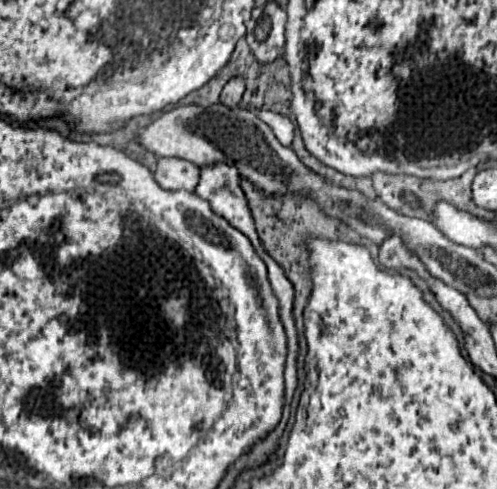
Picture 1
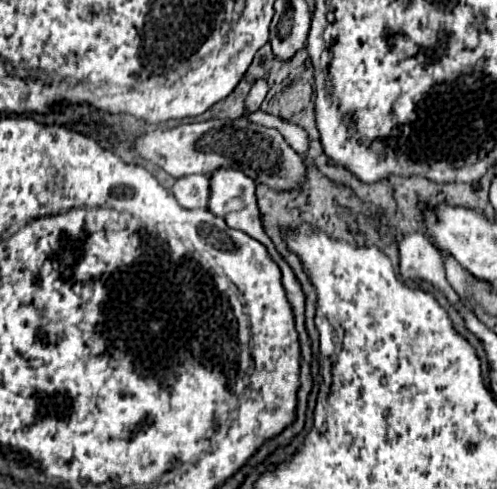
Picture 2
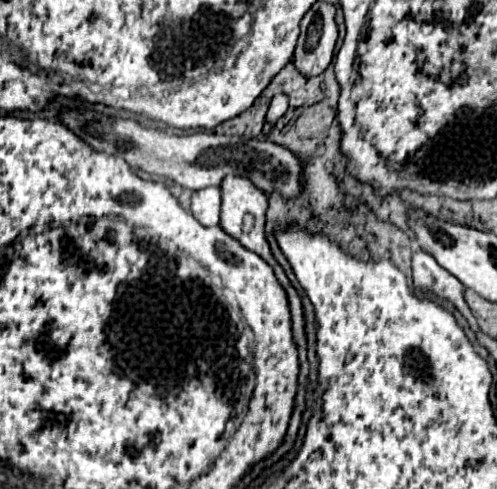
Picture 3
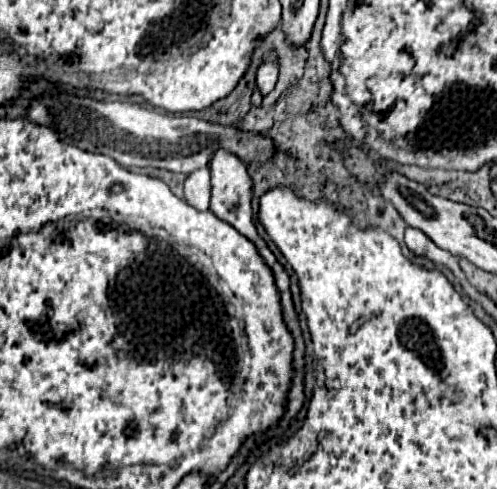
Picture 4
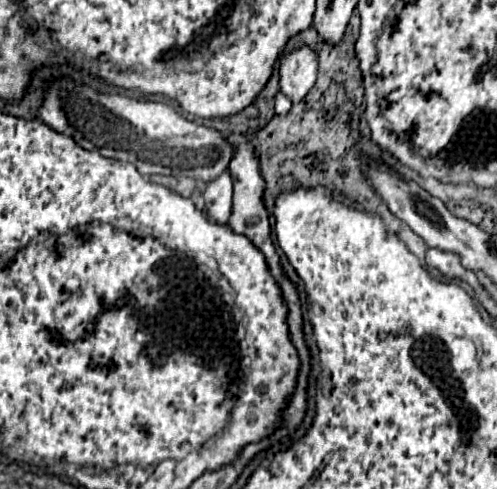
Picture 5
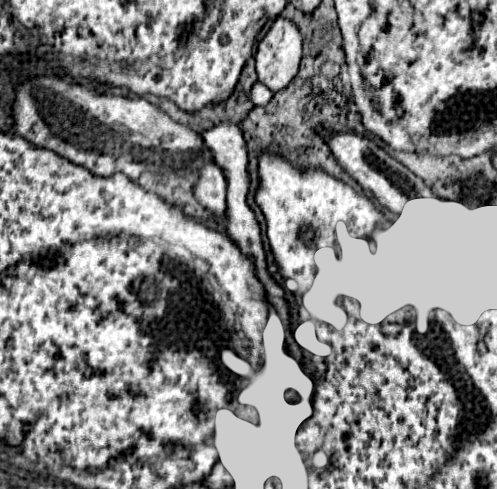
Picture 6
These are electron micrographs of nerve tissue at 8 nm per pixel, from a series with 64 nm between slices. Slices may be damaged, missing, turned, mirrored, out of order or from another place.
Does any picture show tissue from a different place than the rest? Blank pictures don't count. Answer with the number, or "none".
none

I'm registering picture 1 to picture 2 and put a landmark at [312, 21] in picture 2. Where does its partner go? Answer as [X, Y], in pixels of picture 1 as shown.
[295, 16]

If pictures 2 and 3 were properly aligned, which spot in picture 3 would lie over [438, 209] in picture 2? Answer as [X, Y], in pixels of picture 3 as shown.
[449, 232]

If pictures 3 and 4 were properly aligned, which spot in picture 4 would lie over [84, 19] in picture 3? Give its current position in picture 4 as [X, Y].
[66, 13]

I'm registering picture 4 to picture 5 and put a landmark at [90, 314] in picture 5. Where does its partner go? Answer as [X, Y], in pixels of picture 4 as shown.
[77, 310]

